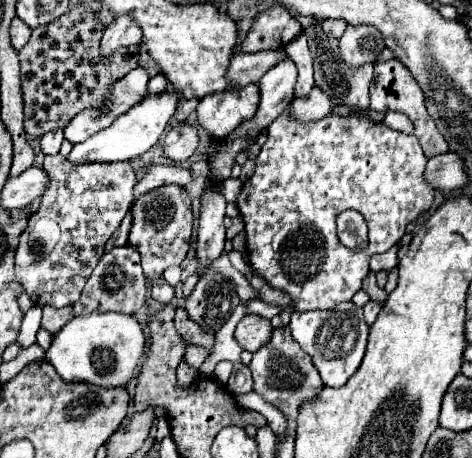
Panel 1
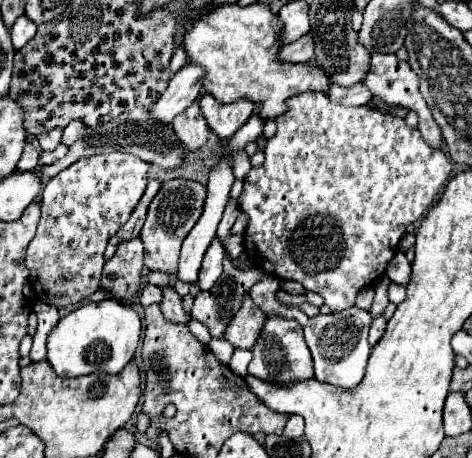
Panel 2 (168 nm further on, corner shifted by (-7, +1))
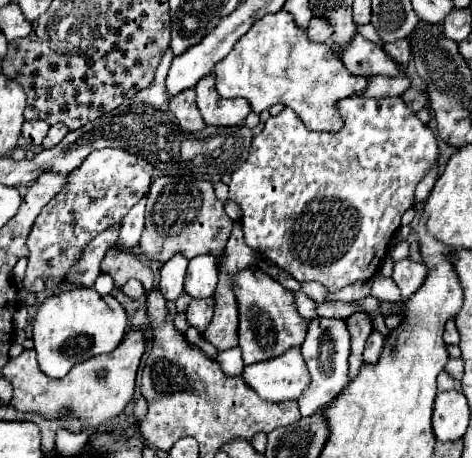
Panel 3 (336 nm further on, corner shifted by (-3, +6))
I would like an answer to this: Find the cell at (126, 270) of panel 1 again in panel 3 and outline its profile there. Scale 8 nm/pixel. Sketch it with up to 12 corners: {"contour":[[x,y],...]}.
{"contour":[[139,200],[121,220],[119,240],[133,250],[143,232],[145,202]]}

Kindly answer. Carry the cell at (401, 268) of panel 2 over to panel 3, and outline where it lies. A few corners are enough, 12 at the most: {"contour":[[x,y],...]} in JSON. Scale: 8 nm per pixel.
{"contour":[[395,262],[391,278],[403,300],[423,286],[427,268],[423,262]]}

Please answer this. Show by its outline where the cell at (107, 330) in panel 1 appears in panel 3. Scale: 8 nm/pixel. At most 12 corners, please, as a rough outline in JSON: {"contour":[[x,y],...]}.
{"contour":[[71,288],[39,304],[41,372],[115,350],[127,314],[115,296]]}

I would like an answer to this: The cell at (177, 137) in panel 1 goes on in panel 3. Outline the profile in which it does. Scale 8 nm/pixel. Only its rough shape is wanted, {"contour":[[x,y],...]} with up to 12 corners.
{"contour":[[195,88],[171,98],[169,110],[183,130],[205,128]]}

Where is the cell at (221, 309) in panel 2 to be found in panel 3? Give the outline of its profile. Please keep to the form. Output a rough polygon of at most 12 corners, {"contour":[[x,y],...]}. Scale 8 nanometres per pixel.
{"contour":[[213,298],[191,300],[187,322],[205,330],[213,318]]}

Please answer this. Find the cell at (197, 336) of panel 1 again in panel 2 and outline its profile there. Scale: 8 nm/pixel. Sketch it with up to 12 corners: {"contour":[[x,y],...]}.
{"contour":[[163,287],[161,311],[171,323],[189,325],[191,313],[181,307],[173,287]]}

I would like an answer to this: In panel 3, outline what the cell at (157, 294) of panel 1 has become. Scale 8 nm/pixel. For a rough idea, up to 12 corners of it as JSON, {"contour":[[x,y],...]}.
{"contour":[[129,280],[121,288],[129,300],[145,294],[139,280]]}

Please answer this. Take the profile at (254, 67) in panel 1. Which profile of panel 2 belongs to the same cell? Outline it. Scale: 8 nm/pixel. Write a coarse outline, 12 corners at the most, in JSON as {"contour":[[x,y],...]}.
{"contour":[[313,37],[283,45],[279,63],[303,65],[313,59]]}

